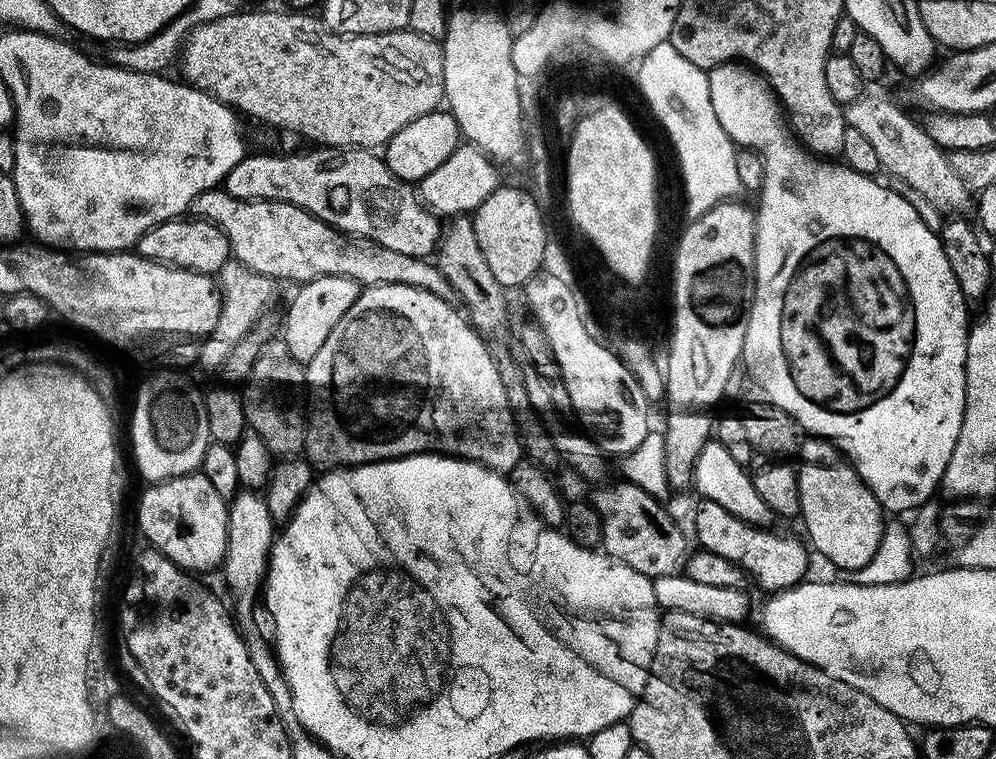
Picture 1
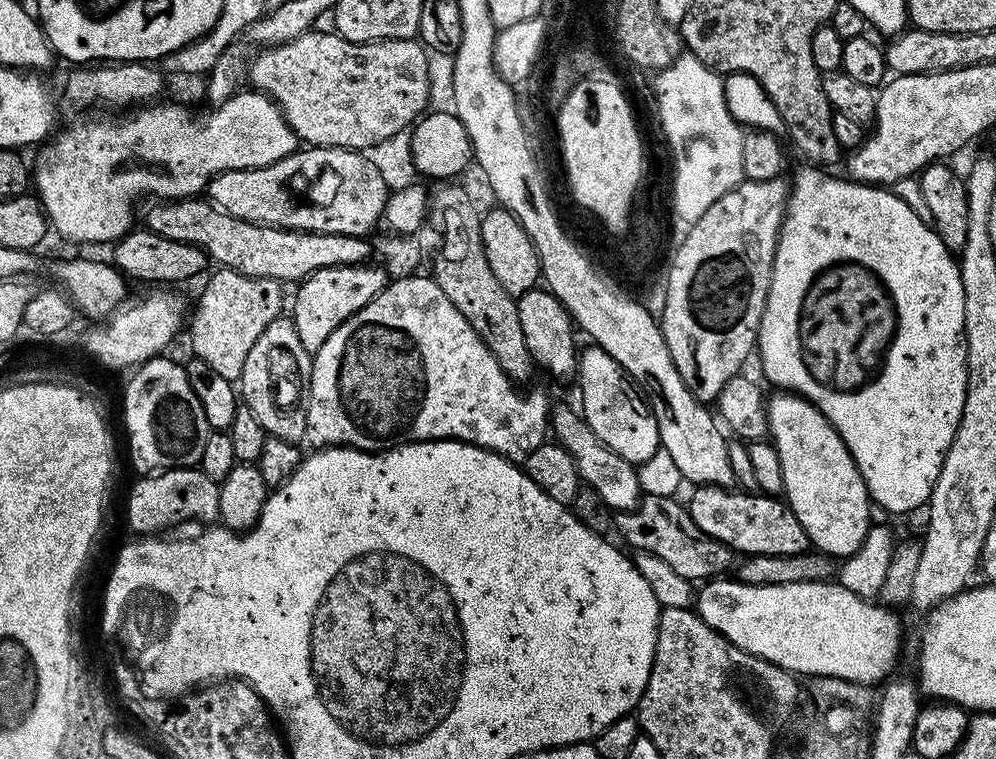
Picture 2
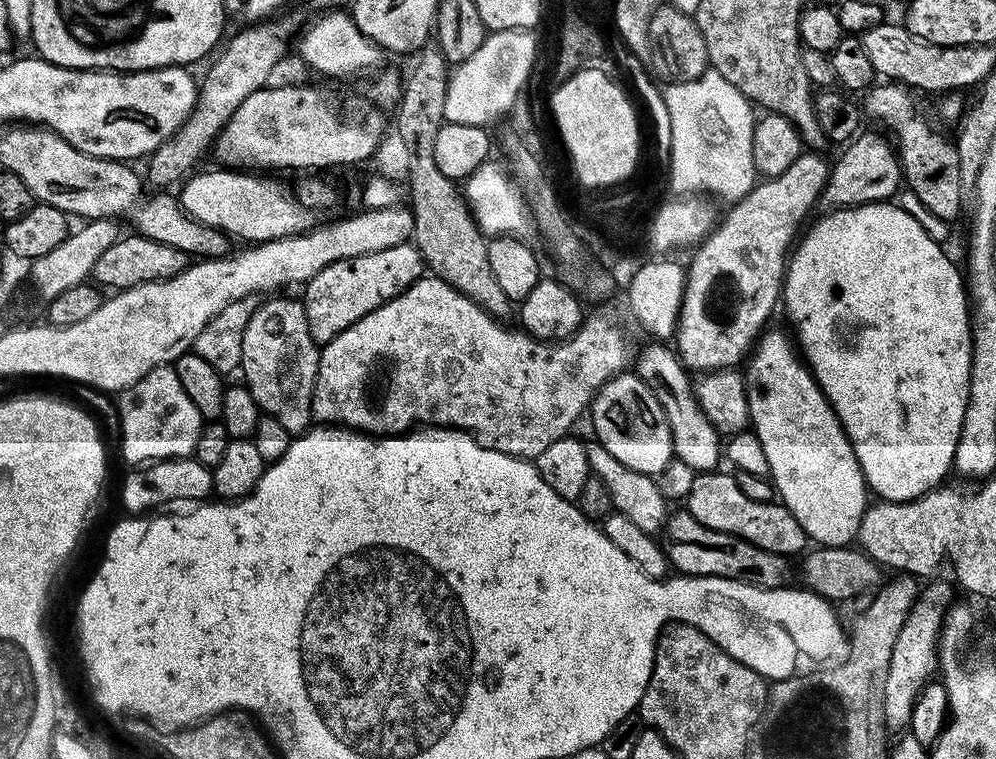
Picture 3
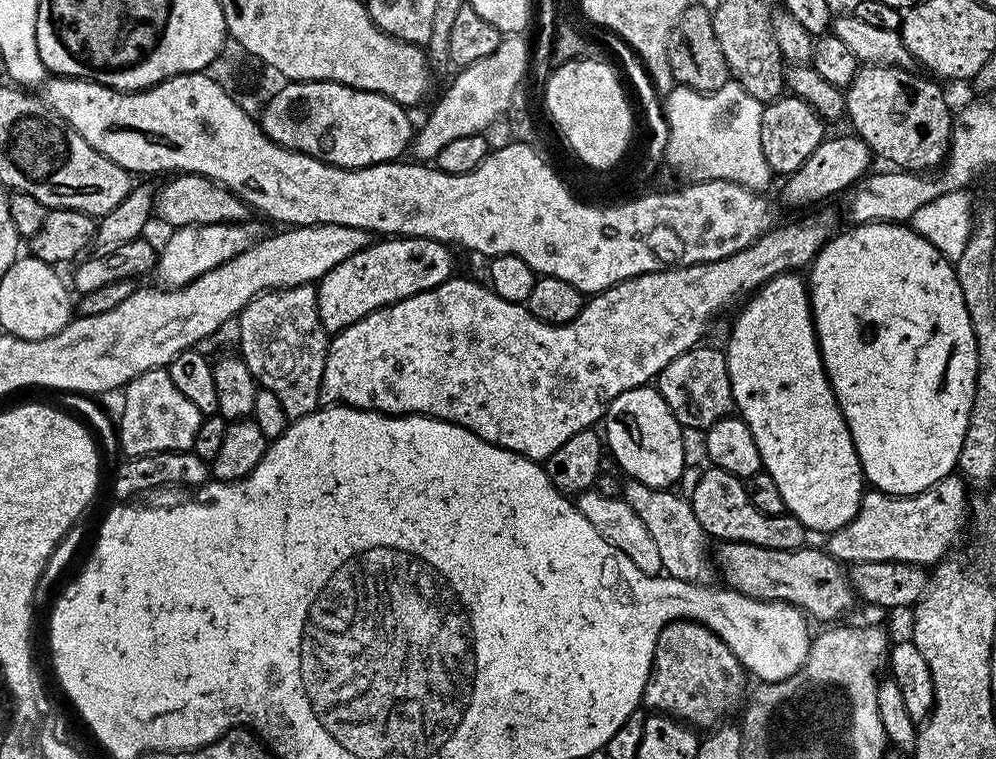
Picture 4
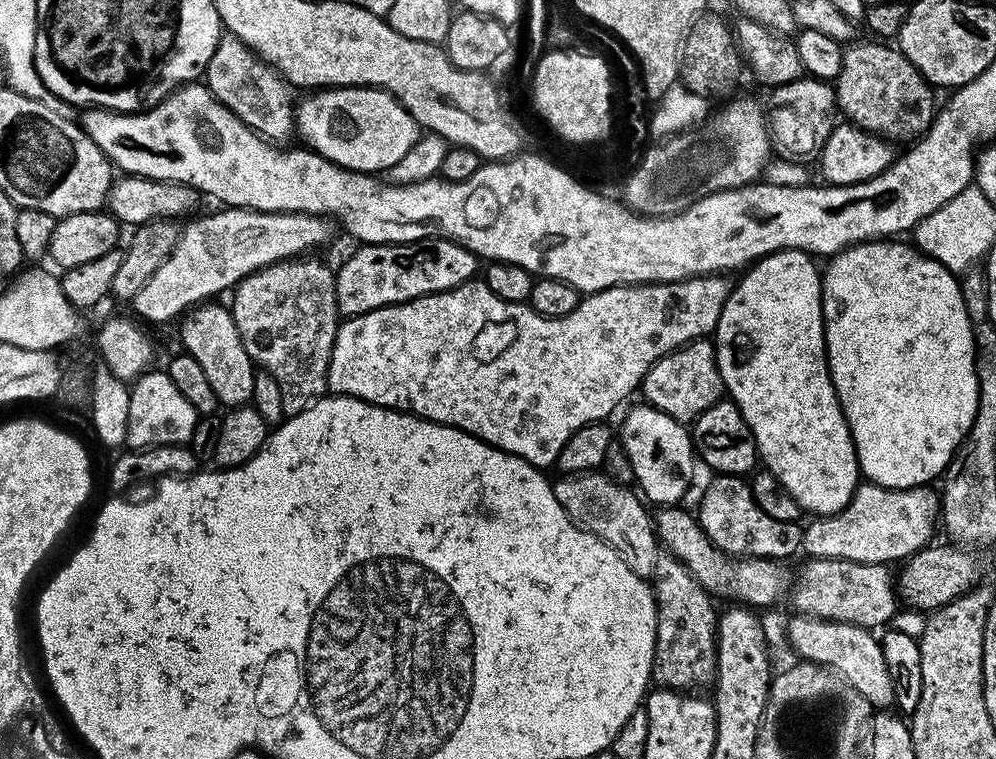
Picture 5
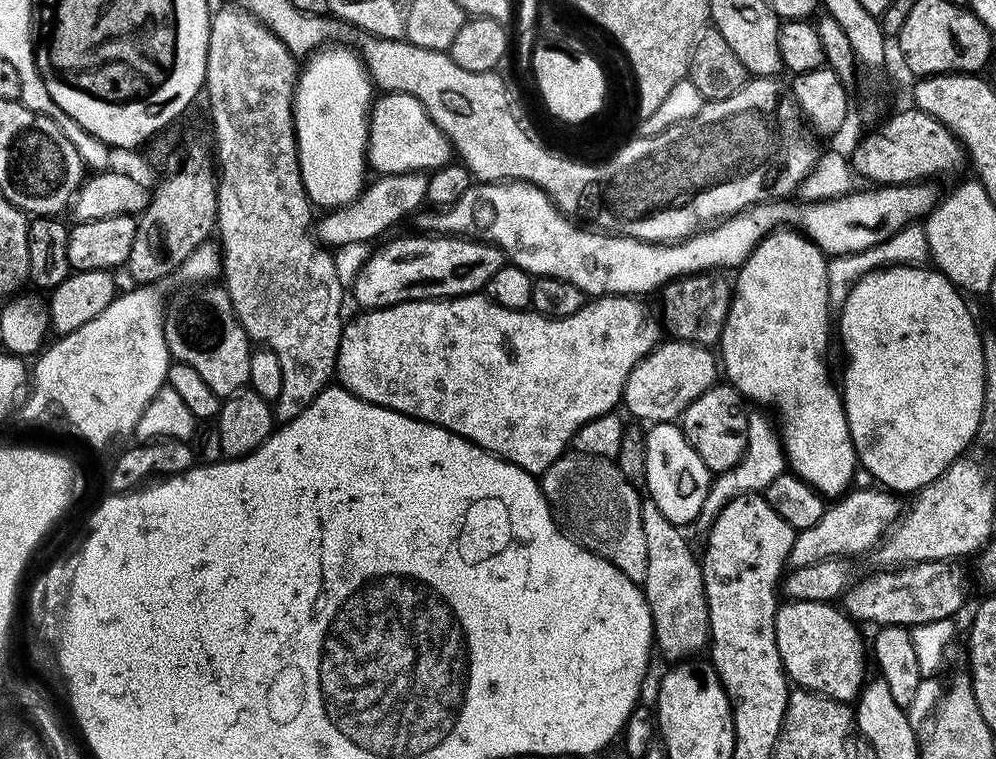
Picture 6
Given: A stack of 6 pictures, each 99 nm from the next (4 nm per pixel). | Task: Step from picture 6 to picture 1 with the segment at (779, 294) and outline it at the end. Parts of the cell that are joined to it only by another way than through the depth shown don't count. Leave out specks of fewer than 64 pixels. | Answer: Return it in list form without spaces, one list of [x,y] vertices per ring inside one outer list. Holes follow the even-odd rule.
[[[808,438],[798,448],[798,490],[800,491],[799,519],[804,520],[812,539],[811,547],[821,552],[839,570],[866,566],[882,542],[886,523],[885,513],[876,496],[860,479],[856,469],[838,451],[835,444],[819,438]],[[884,515],[884,516],[883,516]]]

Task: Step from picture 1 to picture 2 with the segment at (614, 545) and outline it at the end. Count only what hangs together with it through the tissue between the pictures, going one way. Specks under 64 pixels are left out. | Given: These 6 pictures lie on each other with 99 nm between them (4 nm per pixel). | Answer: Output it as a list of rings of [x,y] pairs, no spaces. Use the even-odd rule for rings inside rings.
[[[648,494],[633,512],[621,512],[615,517],[614,528],[626,543],[636,552],[648,552],[651,556],[662,558],[662,562],[670,562],[674,570],[689,582],[707,581],[709,578],[720,578],[724,572],[733,567],[734,553],[722,542],[710,538],[690,518],[687,507],[671,496]]]

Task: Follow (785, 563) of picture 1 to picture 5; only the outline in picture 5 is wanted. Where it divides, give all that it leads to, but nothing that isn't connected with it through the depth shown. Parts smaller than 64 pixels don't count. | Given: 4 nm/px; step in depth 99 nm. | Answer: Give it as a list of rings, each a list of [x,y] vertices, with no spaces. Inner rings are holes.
[[[739,476],[715,477],[716,481],[704,492],[700,500],[698,519],[702,530],[725,554],[737,558],[763,558],[783,561],[784,556],[799,553],[802,548],[802,528],[799,523],[778,522],[765,514],[758,502],[752,497],[752,490],[747,479]]]

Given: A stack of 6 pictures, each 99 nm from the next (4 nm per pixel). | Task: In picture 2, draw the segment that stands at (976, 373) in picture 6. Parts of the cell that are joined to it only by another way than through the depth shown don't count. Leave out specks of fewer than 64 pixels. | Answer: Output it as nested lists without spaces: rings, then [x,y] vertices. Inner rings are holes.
[[[820,166],[803,167],[790,176],[790,191],[780,237],[776,243],[766,310],[762,314],[758,333],[758,356],[760,352],[764,376],[770,383],[777,384],[777,389],[787,390],[809,400],[832,423],[834,430],[850,450],[864,484],[868,487],[869,497],[877,505],[880,503],[888,512],[923,509],[938,482],[944,454],[958,430],[966,398],[968,363],[964,341],[964,295],[960,265],[957,257],[944,245],[942,238],[938,238],[932,225],[922,222],[922,218],[918,218],[918,214],[914,214],[914,210],[910,210],[910,206],[906,206],[906,202],[902,202],[902,198],[898,198],[887,187],[858,184],[851,178],[839,180],[836,176],[827,176],[824,173],[827,171]]]

